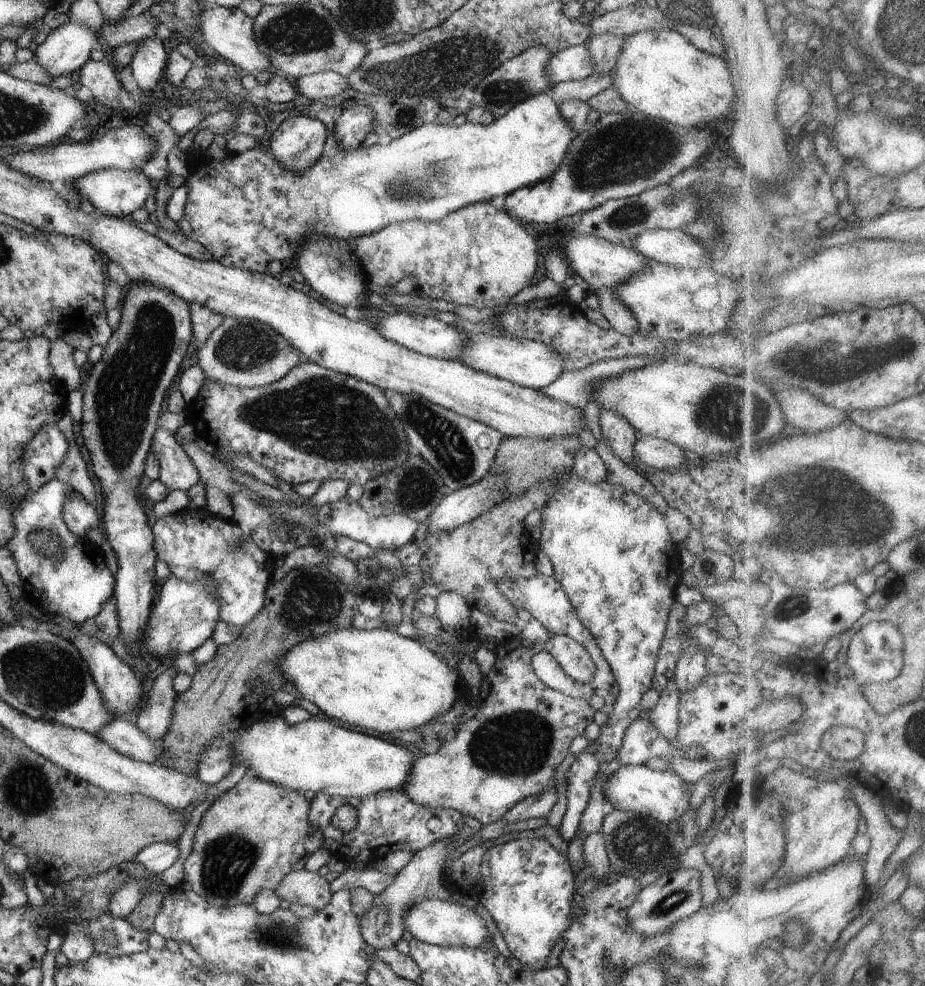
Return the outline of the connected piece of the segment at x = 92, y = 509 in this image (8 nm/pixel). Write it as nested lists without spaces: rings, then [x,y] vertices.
[[[78,489],[64,502],[63,520],[70,533],[78,540],[84,540],[90,530],[99,526],[102,513],[96,512],[96,506],[86,502]]]

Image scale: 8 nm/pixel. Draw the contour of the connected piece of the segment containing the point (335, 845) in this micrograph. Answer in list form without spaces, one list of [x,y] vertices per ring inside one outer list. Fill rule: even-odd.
[[[388,790],[364,798],[346,798],[337,795],[318,795],[310,804],[308,820],[314,828],[324,832],[324,844],[331,857],[338,856],[347,864],[363,862],[375,864],[388,853],[395,851],[418,852],[432,844],[455,836],[465,827],[464,816],[456,810],[418,806],[404,792]],[[350,804],[358,812],[358,824],[350,832],[342,832],[332,826],[332,816],[338,806]]]

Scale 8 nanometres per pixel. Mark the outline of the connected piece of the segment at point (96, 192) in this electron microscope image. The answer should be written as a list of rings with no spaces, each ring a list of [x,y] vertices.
[[[118,168],[90,172],[73,183],[79,195],[90,200],[90,204],[94,206],[95,210],[97,209],[102,214],[108,214],[108,216],[115,218],[130,219],[133,212],[145,208],[150,193],[156,190],[153,188],[154,182],[149,180],[144,172],[140,170],[124,171]]]

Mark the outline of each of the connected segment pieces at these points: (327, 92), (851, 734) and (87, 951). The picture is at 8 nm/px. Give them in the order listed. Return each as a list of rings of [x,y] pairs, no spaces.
[[[333,71],[318,72],[307,75],[294,82],[298,86],[297,95],[305,96],[313,101],[323,102],[326,98],[332,98],[350,89],[348,77]]]
[[[837,726],[822,735],[824,750],[840,760],[855,761],[864,755],[867,737],[854,726]]]
[[[70,922],[60,951],[71,962],[86,962],[95,953],[93,939],[86,932],[87,922]]]

